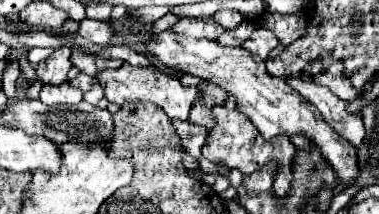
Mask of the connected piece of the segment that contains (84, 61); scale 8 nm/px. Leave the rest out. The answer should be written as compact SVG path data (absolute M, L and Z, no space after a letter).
M75 48L71 52L71 62L73 62L73 66L77 66L81 72L85 72L89 76L95 76L99 72L99 68L97 68L97 64L93 60L93 54L89 54L89 52L83 52L83 50Z

